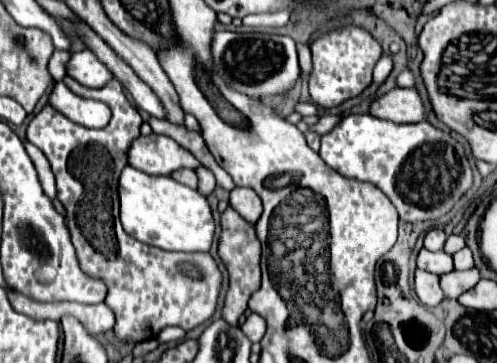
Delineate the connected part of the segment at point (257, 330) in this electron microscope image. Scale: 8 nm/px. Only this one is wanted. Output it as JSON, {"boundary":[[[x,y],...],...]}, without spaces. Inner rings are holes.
{"boundary":[[[251,313],[251,315],[247,317],[247,321],[241,325],[241,329],[243,329],[243,333],[249,337],[251,343],[257,343],[257,341],[261,341],[261,337],[265,335],[265,319],[259,317],[257,313]]]}

